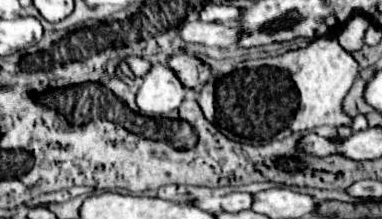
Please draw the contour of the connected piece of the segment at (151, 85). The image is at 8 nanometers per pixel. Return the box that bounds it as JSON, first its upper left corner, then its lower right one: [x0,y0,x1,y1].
[136,64,188,117]

